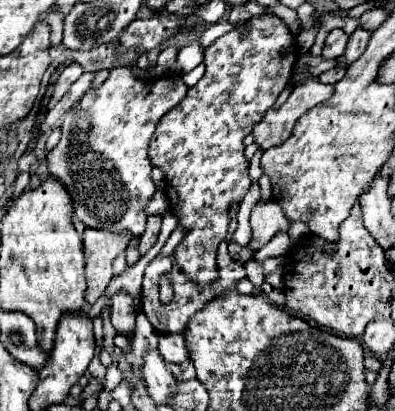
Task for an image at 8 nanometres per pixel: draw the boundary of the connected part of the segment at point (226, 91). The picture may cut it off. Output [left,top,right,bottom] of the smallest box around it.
[148,17,298,289]

